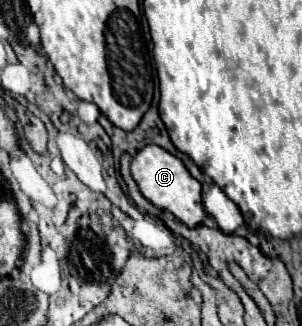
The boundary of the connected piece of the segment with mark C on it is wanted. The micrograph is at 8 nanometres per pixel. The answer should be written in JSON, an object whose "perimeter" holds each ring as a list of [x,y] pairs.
{"perimeter":[[[155,144],[143,146],[131,160],[131,174],[133,174],[133,180],[137,182],[141,194],[151,204],[155,204],[161,210],[169,210],[185,226],[195,228],[197,224],[201,224],[207,218],[203,204],[201,204],[201,184],[187,172],[187,168],[183,166],[183,162],[179,158],[165,152],[161,146],[155,146]]]}

